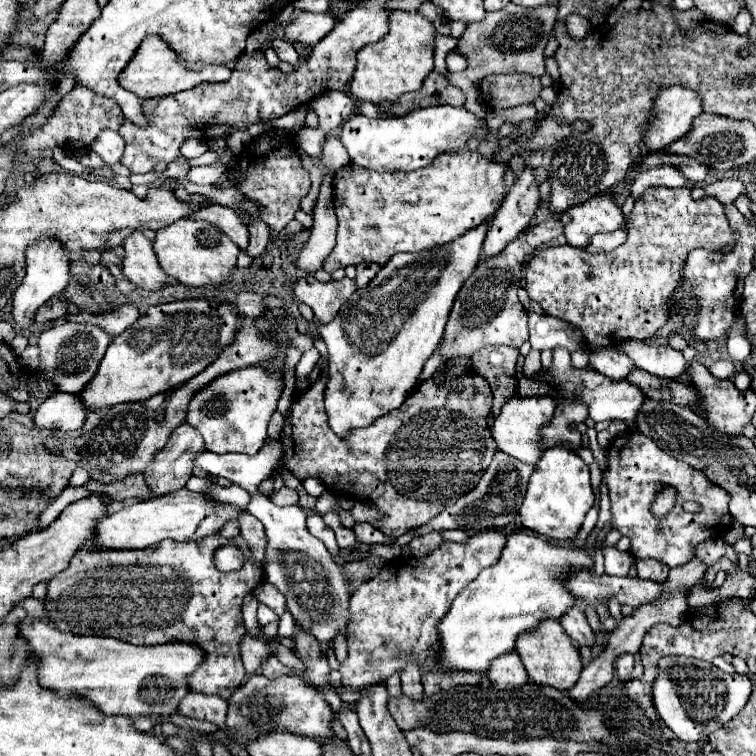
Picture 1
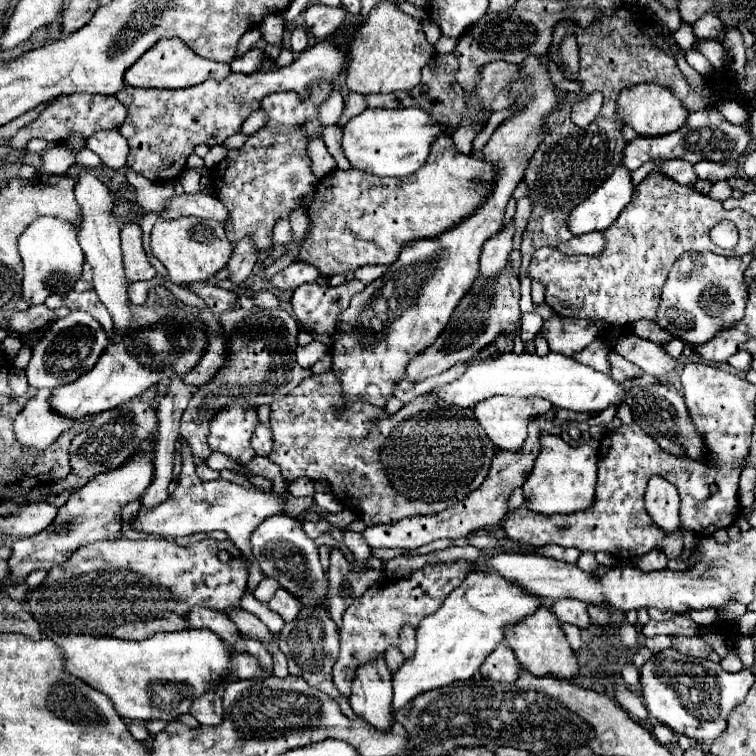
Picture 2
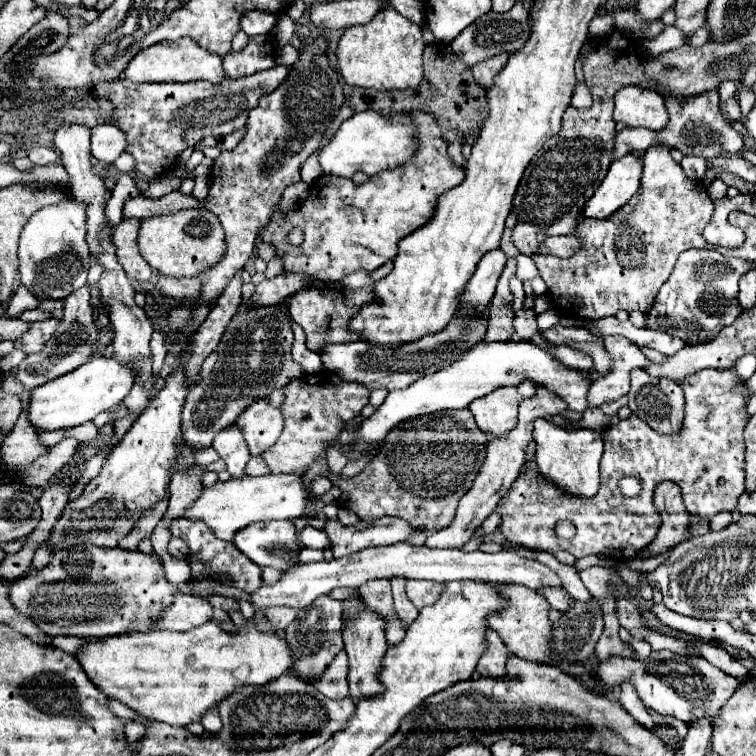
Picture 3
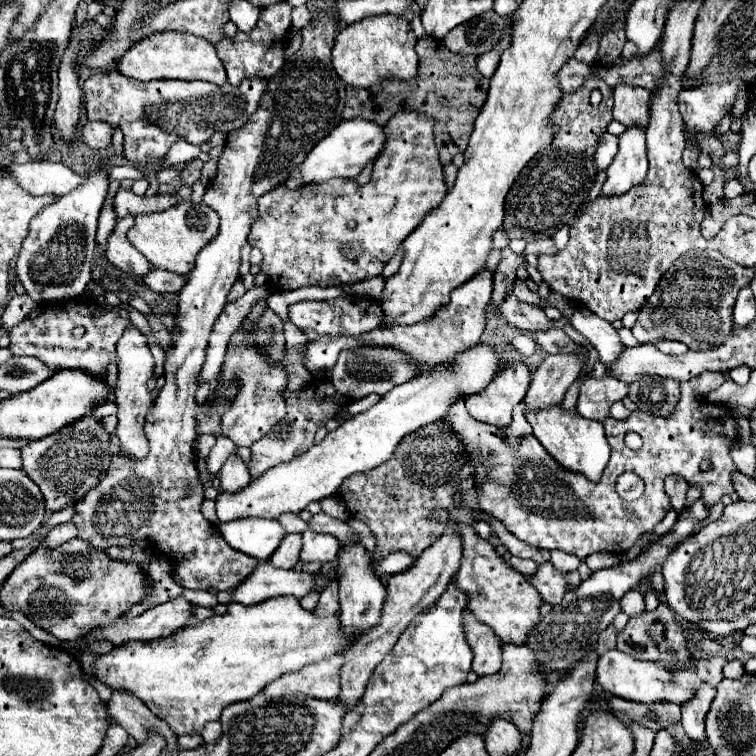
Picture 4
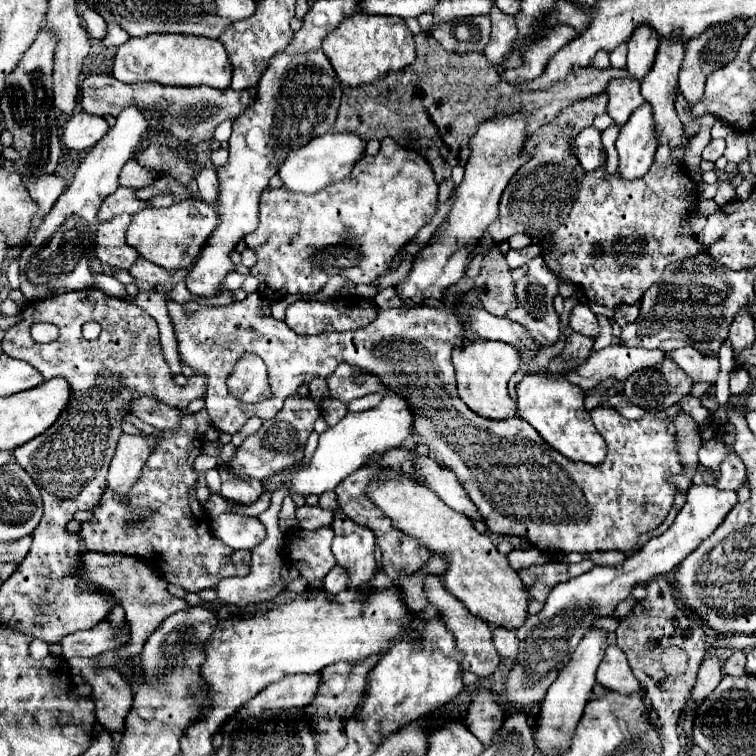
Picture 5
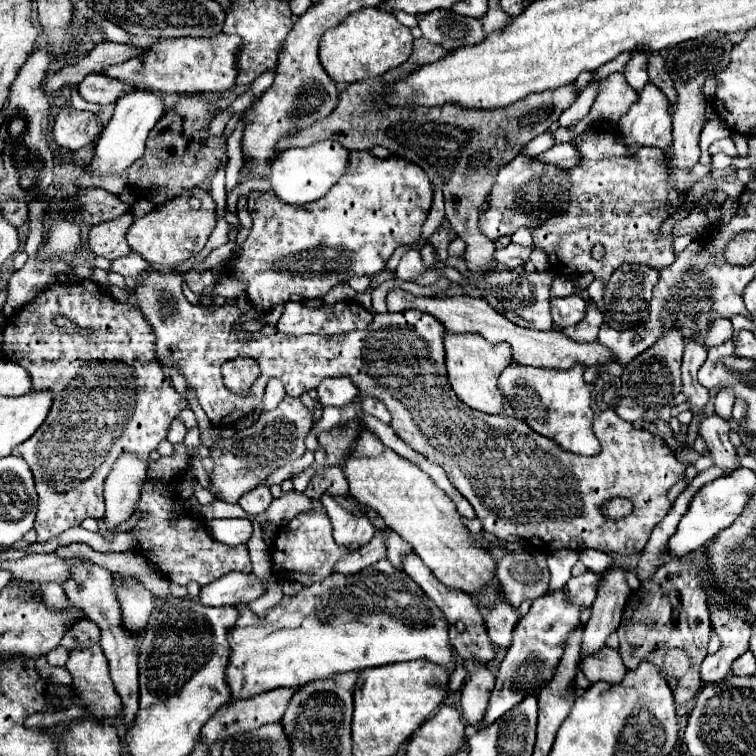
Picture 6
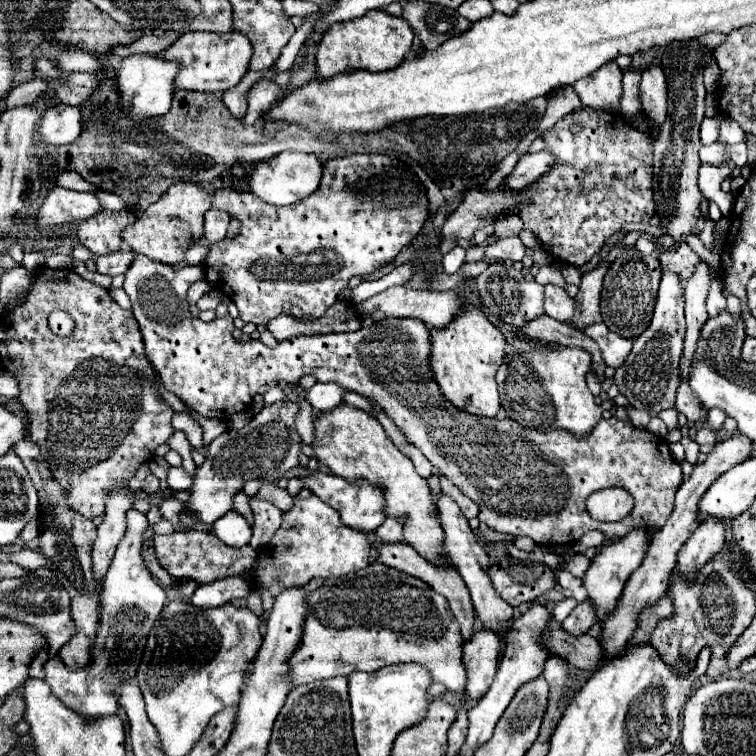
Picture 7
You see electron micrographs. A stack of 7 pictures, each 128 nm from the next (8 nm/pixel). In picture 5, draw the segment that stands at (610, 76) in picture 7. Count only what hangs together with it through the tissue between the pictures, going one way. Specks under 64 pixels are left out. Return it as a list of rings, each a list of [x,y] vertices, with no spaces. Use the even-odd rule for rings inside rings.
[[[616,78],[608,84],[606,94],[610,96],[608,114],[614,118],[616,124],[624,126],[630,114],[644,104],[640,94],[640,82],[636,78]]]

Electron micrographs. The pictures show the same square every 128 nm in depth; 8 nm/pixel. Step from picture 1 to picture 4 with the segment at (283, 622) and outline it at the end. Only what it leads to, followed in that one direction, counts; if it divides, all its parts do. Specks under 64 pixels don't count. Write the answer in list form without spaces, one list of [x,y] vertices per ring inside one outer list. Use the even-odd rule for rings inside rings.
[[[398,550],[398,552],[390,552],[388,556],[384,556],[382,560],[376,560],[372,564],[374,568],[374,574],[380,578],[380,580],[386,580],[394,574],[400,574],[400,572],[406,572],[412,564],[416,562],[414,556],[410,556],[408,552],[404,550]],[[510,552],[504,554],[504,560],[506,560],[506,564],[510,564],[512,568],[516,568],[516,572],[520,572],[520,574],[526,576],[526,578],[534,576],[536,570],[538,570],[538,564],[536,564],[534,560],[522,560],[522,558],[516,558],[516,556],[512,556]],[[258,562],[256,572],[252,572],[252,576],[248,576],[248,580],[244,580],[244,584],[240,584],[240,588],[232,590],[234,602],[250,606],[250,604],[258,604],[264,602],[268,598],[278,598],[278,596],[294,596],[294,598],[304,598],[310,592],[322,592],[328,588],[330,582],[340,580],[340,568],[334,566],[330,572],[308,572],[308,570],[280,570],[274,568],[270,562]]]

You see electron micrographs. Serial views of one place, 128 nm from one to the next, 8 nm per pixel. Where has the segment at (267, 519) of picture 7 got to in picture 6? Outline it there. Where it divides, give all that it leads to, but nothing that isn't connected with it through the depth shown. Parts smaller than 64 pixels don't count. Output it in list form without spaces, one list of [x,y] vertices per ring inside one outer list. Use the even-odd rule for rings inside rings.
[[[260,484],[260,486],[256,486],[254,490],[246,492],[246,494],[238,500],[238,504],[240,504],[248,514],[262,514],[262,512],[270,506],[270,502],[272,502],[270,490],[268,490],[264,484]]]

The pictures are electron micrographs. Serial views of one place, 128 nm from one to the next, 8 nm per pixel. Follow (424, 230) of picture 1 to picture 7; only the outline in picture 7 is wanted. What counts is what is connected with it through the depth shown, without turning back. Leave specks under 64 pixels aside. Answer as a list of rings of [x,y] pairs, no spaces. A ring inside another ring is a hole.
[[[386,154],[328,160],[320,188],[308,196],[308,200],[300,200],[300,204],[272,206],[252,192],[240,194],[230,188],[216,190],[212,202],[214,208],[226,208],[230,216],[236,216],[242,222],[242,230],[236,240],[222,240],[210,246],[204,262],[206,280],[238,306],[244,324],[252,322],[256,326],[266,326],[268,320],[292,306],[300,306],[302,314],[314,318],[324,316],[352,276],[370,274],[394,260],[396,254],[416,238],[428,218],[426,188],[406,164]]]

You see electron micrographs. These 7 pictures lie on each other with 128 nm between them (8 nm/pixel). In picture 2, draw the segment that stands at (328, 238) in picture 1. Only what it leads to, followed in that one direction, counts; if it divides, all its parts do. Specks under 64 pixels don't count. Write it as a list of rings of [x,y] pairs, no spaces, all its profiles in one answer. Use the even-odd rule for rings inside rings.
[[[292,262],[288,268],[284,268],[284,272],[278,272],[272,278],[272,284],[280,290],[294,290],[300,284],[316,282],[318,276],[320,272],[316,266],[310,266],[308,262]]]

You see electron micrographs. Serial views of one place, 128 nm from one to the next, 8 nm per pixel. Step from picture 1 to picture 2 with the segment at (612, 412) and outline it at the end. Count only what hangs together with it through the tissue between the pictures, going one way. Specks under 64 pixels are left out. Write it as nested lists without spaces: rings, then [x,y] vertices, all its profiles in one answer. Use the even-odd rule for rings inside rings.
[[[550,352],[546,356],[538,354],[498,354],[494,358],[486,360],[472,360],[468,362],[468,370],[462,378],[456,382],[436,388],[434,398],[446,400],[452,406],[462,408],[474,408],[474,404],[496,396],[496,394],[508,394],[508,396],[540,396],[552,402],[556,408],[566,408],[574,412],[588,412],[588,414],[600,414],[610,406],[620,406],[624,402],[626,390],[622,384],[612,380],[608,374],[596,372],[594,368],[588,368],[570,356]]]

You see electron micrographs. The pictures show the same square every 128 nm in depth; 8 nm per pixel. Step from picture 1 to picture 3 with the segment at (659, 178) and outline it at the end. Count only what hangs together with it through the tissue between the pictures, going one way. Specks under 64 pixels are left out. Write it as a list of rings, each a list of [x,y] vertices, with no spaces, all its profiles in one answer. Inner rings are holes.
[[[684,156],[680,166],[682,166],[684,174],[690,180],[702,180],[704,172],[706,172],[706,158],[702,158],[702,156]]]

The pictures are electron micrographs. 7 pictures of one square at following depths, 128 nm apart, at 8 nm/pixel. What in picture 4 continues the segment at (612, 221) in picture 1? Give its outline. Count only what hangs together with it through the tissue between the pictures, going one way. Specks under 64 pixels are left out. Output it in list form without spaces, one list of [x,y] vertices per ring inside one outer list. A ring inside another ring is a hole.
[[[638,126],[626,128],[624,134],[620,134],[620,142],[618,142],[618,154],[612,160],[612,164],[606,170],[606,182],[602,184],[600,196],[620,196],[626,194],[632,186],[638,186],[648,172],[648,160],[646,160],[646,138],[644,138],[644,130]]]

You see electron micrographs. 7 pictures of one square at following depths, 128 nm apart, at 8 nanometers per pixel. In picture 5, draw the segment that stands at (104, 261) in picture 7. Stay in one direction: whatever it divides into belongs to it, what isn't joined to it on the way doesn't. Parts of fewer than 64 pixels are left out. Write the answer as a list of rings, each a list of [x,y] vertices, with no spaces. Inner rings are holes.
[[[138,258],[136,264],[134,264],[128,272],[130,272],[134,278],[146,280],[146,282],[150,282],[150,284],[154,284],[154,286],[164,286],[164,284],[170,282],[170,272],[166,272],[164,268],[152,264],[152,262],[144,260],[144,258]]]

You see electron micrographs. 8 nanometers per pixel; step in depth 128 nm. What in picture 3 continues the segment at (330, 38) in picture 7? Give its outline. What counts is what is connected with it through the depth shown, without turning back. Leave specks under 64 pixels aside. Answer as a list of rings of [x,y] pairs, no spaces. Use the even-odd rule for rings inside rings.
[[[386,4],[368,24],[348,28],[338,42],[338,70],[346,84],[374,90],[416,88],[422,80],[422,28]]]

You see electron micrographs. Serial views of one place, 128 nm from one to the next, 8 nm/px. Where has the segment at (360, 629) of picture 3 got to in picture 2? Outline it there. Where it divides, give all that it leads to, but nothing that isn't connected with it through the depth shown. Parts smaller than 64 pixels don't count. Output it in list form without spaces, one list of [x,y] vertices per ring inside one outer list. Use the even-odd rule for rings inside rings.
[[[382,656],[364,668],[358,668],[350,704],[354,714],[366,720],[372,728],[380,732],[392,728],[392,676]]]

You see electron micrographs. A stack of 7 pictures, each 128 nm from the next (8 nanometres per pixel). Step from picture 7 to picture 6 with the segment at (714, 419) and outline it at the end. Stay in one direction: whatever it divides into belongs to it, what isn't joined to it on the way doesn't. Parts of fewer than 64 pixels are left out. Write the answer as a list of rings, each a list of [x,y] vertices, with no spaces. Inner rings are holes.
[[[724,388],[716,396],[716,414],[720,418],[730,418],[732,416],[732,404],[734,404],[734,390]]]

